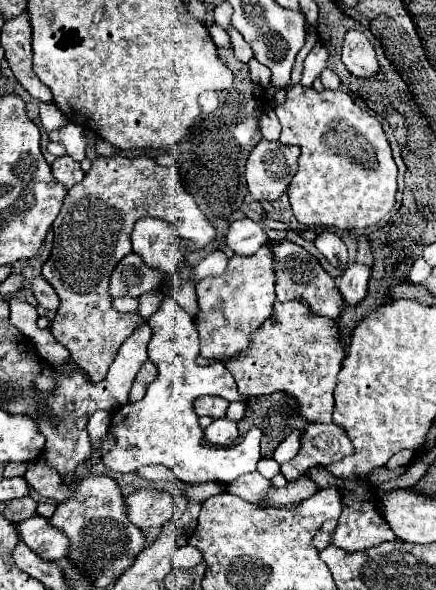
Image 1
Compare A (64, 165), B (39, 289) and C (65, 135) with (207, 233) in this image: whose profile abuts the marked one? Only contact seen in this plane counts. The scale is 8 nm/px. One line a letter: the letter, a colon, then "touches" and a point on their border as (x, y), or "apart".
A: touches (77, 182)
B: touches (54, 290)
C: touches (87, 142)

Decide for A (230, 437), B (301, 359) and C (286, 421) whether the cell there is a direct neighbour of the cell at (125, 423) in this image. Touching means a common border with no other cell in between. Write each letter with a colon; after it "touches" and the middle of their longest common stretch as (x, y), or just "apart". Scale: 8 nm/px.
A: touches (225, 446)
B: touches (234, 380)
C: touches (260, 439)

